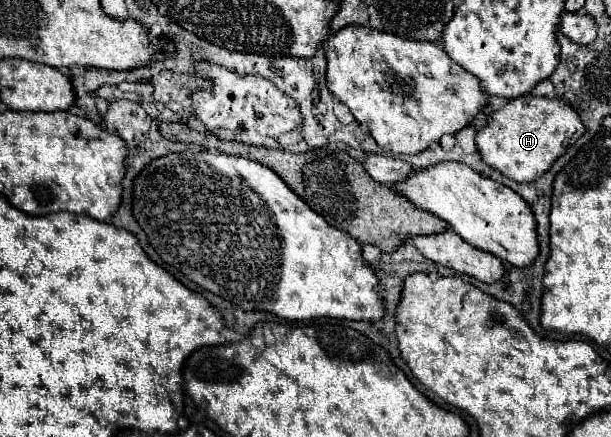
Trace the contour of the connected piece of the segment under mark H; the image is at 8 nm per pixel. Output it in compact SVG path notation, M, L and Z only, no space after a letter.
M522 95L508 101L506 107L494 111L488 123L476 133L476 147L486 165L500 171L504 177L518 183L532 181L546 173L554 159L558 159L584 133L578 113L562 99Z

